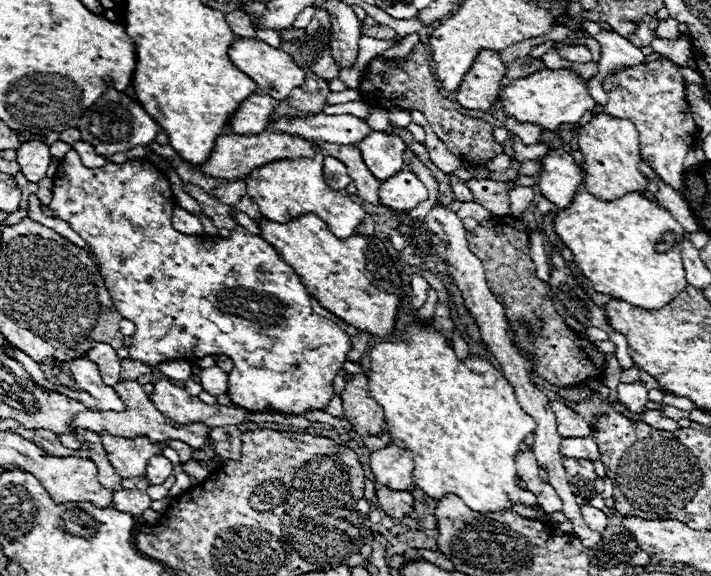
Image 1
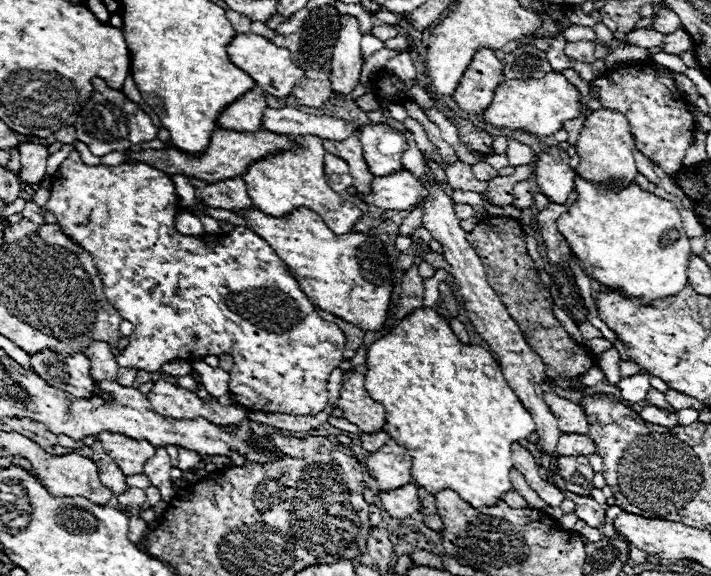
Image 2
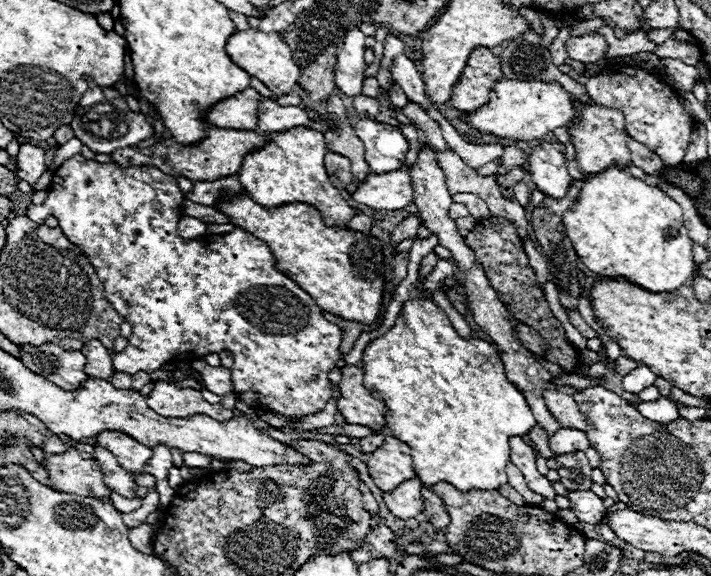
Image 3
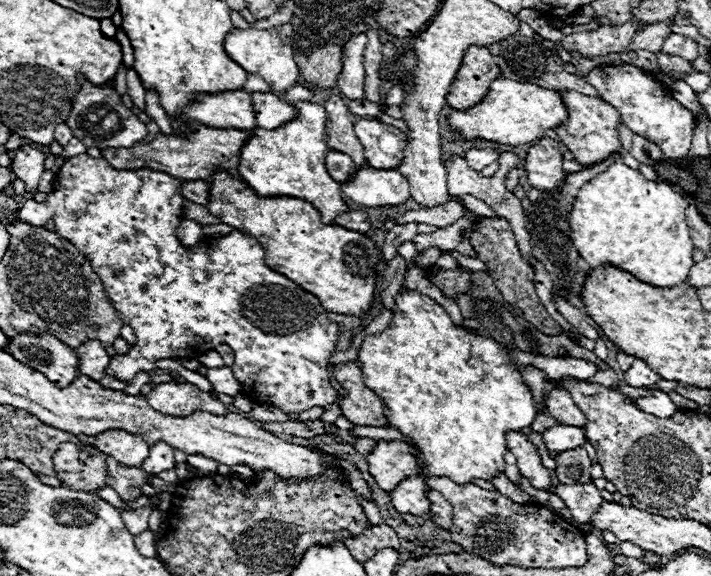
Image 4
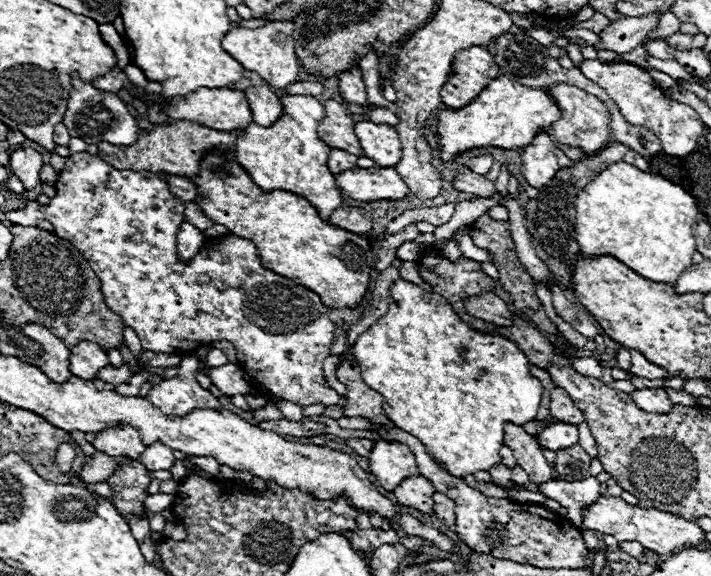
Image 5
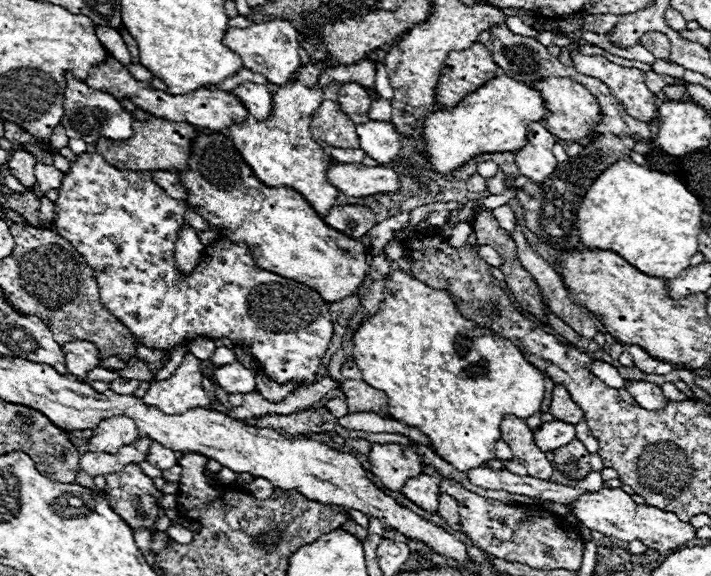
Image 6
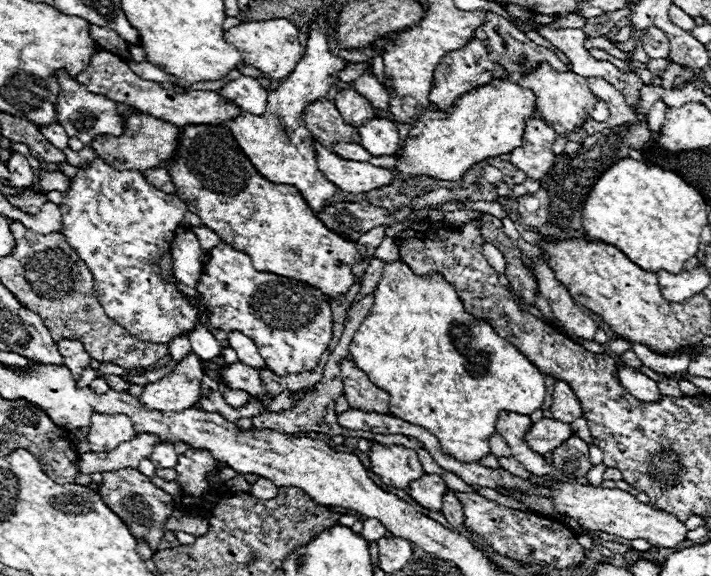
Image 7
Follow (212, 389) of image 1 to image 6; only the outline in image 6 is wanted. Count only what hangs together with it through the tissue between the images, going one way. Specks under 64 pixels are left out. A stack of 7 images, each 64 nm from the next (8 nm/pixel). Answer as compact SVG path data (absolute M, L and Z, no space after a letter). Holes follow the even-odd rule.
M232 362L214 370L214 382L228 394L248 394L256 390L254 372L244 368L240 362Z

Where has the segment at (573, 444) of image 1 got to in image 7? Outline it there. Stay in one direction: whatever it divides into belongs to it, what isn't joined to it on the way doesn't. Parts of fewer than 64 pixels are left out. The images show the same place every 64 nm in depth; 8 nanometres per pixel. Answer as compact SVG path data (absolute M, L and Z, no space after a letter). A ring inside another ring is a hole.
M542 418L542 420L538 420L536 424L530 426L530 432L526 434L526 440L528 440L530 448L536 450L538 454L548 454L556 446L566 442L572 434L574 432L572 432L570 424L550 420L550 418Z

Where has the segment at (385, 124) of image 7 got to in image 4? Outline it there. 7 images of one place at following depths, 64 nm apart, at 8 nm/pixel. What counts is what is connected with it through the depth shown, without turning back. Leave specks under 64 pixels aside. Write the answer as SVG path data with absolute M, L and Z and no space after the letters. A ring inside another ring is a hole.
M360 118L354 124L354 132L364 146L364 156L374 170L394 170L404 158L406 136L384 122Z

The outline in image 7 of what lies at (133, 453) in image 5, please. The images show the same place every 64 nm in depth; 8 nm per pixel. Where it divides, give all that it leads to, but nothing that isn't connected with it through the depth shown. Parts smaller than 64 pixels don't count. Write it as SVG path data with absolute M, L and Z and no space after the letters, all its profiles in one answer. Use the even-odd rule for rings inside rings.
M94 414L90 434L86 438L90 442L92 452L110 452L118 444L136 438L136 432L130 418L126 418L124 414Z

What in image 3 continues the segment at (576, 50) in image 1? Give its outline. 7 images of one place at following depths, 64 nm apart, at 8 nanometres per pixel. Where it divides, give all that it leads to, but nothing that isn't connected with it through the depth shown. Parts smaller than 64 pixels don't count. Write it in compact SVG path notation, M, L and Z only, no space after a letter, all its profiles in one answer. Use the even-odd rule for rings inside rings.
M598 34L590 36L578 36L578 38L568 38L566 40L566 52L572 60L578 60L582 64L588 62L598 62L604 58L604 50L608 48L606 40Z

